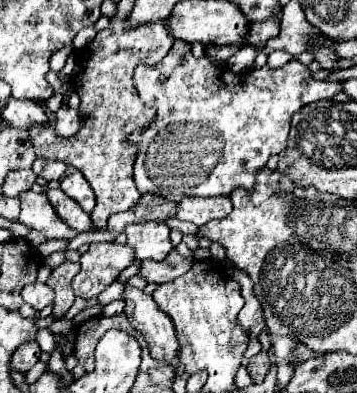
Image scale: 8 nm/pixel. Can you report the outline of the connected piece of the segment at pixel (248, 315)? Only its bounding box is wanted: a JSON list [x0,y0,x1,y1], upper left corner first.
[227,263,265,337]

